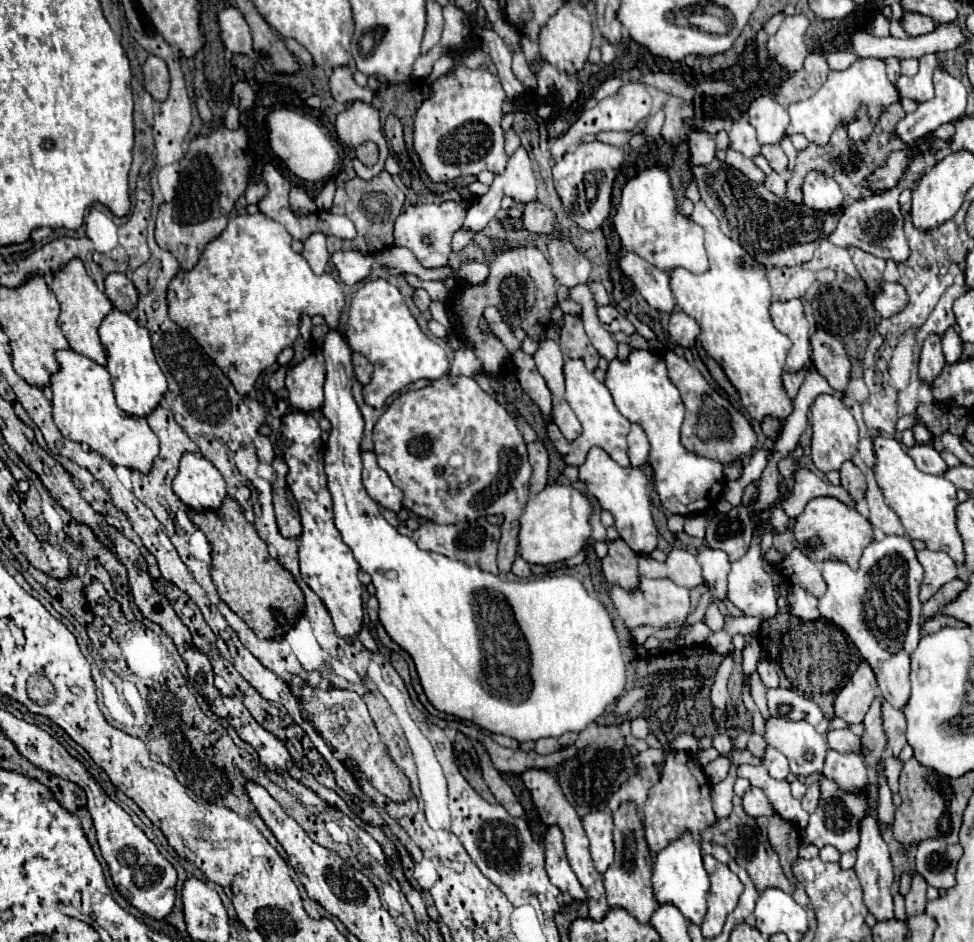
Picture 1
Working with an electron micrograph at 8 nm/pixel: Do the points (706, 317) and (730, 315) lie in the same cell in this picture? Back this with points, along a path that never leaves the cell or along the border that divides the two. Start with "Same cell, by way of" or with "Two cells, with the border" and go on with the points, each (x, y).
Same cell, by way of (711, 306)

